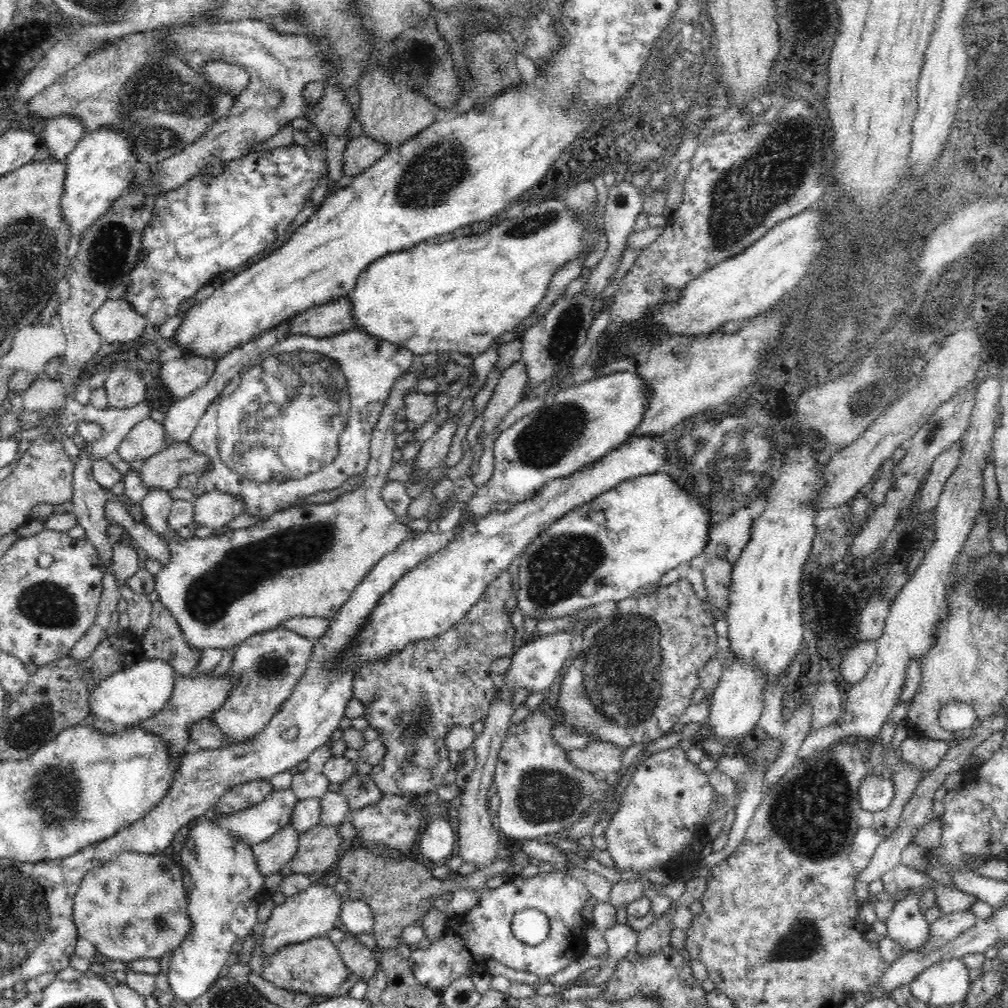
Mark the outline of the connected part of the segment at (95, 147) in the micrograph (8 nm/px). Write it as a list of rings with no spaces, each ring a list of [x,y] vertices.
[[[96,128],[94,132],[85,132],[80,142],[68,154],[66,161],[66,172],[64,188],[61,198],[61,209],[64,215],[64,221],[70,228],[71,239],[70,250],[68,250],[68,258],[74,258],[78,252],[78,244],[82,240],[82,234],[93,226],[100,218],[108,212],[108,208],[114,204],[114,200],[131,186],[133,171],[135,164],[138,162],[135,152],[133,151],[133,140],[131,136],[127,136],[121,130],[115,128]]]

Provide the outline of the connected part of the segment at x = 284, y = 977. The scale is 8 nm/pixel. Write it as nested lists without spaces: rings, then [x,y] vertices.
[[[323,936],[280,948],[279,952],[273,953],[263,961],[263,972],[260,976],[265,980],[278,988],[300,992],[316,999],[348,996],[359,980],[359,977],[345,966],[337,946]]]

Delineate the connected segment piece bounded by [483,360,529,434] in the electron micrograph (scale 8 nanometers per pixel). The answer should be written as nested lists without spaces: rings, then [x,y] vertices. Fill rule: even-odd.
[[[521,360],[513,362],[502,372],[483,412],[483,431],[486,434],[492,434],[506,418],[506,414],[522,400],[528,380],[526,365]]]

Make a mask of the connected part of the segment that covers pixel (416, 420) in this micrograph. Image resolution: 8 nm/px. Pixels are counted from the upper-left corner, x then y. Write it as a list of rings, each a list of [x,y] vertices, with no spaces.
[[[412,391],[405,396],[403,415],[406,420],[407,429],[416,431],[428,420],[434,420],[436,417],[434,414],[437,414],[439,410],[436,407],[437,395],[437,393],[425,394]]]

